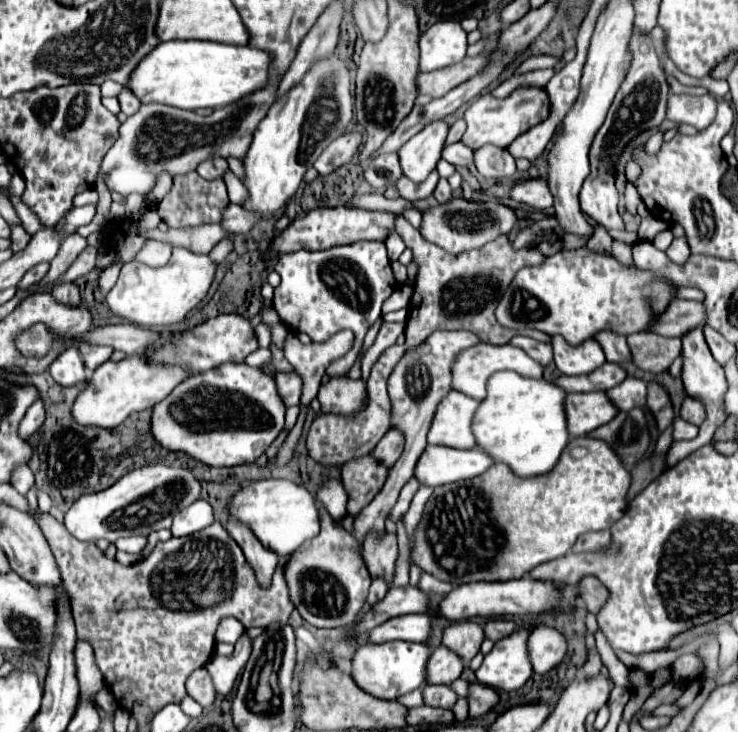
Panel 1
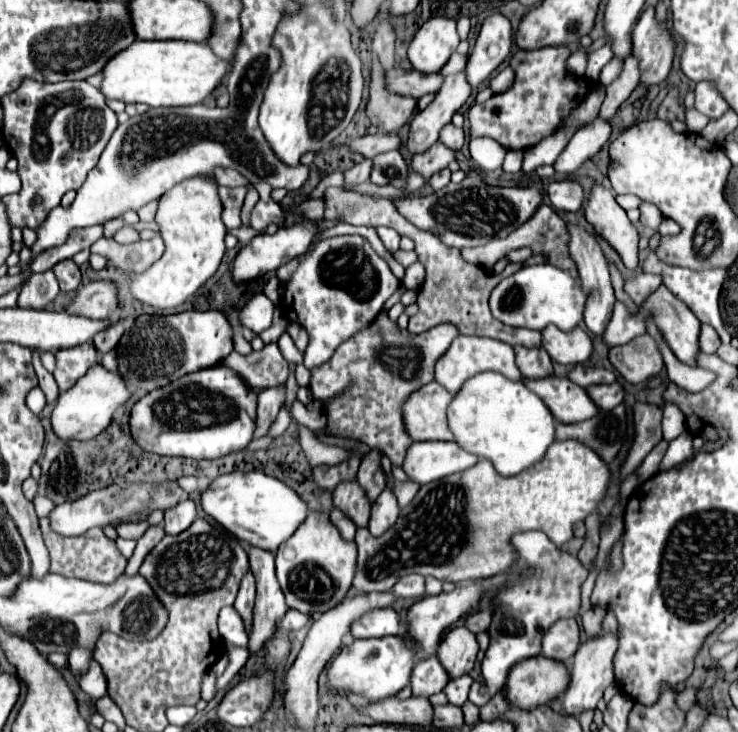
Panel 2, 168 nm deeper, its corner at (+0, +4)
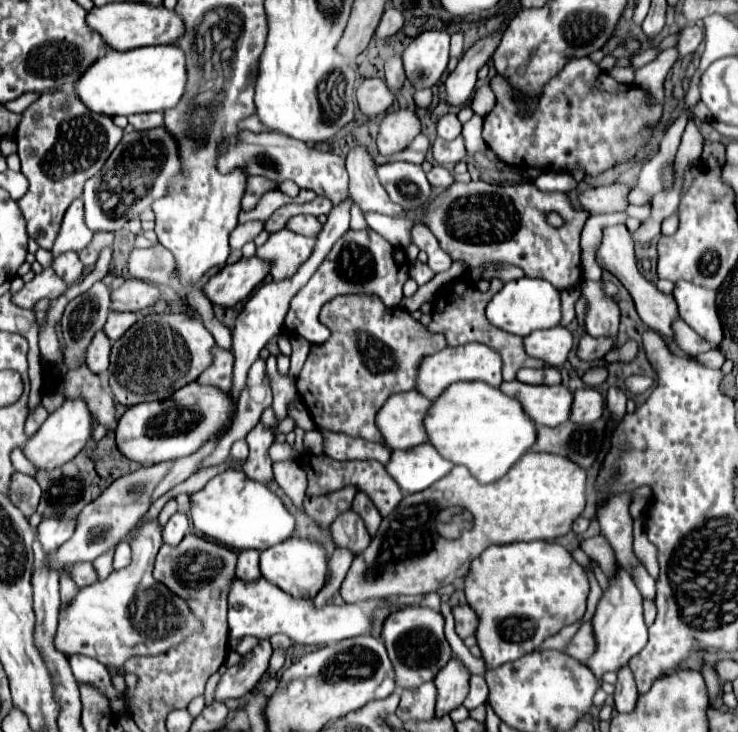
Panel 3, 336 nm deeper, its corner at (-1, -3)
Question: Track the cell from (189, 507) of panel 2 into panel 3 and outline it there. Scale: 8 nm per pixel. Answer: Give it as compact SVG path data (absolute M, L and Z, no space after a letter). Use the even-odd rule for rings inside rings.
M175 512L175 514L169 518L169 522L163 526L163 542L169 544L169 546L177 546L187 532L189 532L187 514Z

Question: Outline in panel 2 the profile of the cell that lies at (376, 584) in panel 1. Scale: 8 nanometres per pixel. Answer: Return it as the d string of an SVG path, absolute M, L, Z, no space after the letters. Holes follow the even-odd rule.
M570 439L550 445L542 463L514 477L498 475L494 465L482 459L462 473L422 485L412 503L400 511L394 529L380 539L360 527L356 531L358 571L354 587L364 593L390 591L408 573L432 575L452 583L504 573L518 561L510 545L512 535L542 529L556 547L564 547L574 537L574 523L584 521L600 507L610 489L610 479L610 467L598 459L598 453Z

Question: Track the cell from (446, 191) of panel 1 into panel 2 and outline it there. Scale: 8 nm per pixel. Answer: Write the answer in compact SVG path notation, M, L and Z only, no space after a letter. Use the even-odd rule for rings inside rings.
M442 169L440 173L436 173L432 179L430 179L430 185L434 191L440 191L442 187L446 187L450 183L450 169Z

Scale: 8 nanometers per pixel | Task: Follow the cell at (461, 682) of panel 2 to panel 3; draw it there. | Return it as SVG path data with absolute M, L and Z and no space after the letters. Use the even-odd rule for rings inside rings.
M471 676L469 682L471 682L471 690L469 690L463 706L467 710L473 710L473 708L477 708L477 706L487 702L487 684L485 684L483 676Z

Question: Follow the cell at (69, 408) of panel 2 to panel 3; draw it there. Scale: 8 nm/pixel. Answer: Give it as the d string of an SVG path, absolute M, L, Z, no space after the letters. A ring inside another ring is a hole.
M65 400L65 404L53 414L49 414L43 426L27 440L23 454L35 466L37 472L53 470L69 462L73 456L77 456L89 438L91 438L91 412L87 404L83 400Z

